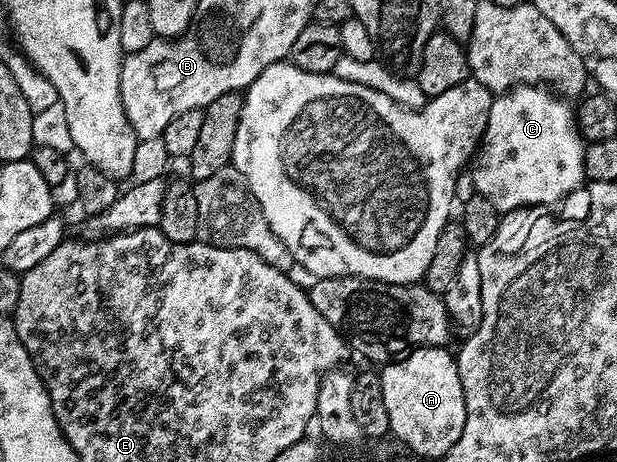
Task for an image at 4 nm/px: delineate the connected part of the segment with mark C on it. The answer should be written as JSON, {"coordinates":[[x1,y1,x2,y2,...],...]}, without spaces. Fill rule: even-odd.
{"coordinates":[[516,86,506,92,500,93,498,96,492,97,491,107,489,108,489,120,485,124,485,132,483,140,476,150,473,161,470,163,469,171,473,176,473,184,476,185,476,194,485,196,500,212,508,210,519,210,522,206,551,206,563,201,567,195,578,190,585,182,585,145,582,134,579,133,579,126,576,122,576,111,573,106,567,102,568,99,563,96,556,96,550,89,538,86]]}

